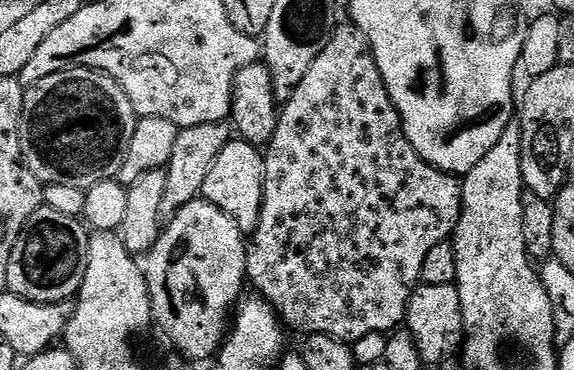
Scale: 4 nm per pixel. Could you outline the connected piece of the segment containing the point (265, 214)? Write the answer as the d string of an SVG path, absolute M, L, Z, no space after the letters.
M355 25L347 26L337 26L326 49L320 51L306 77L302 77L302 85L298 85L298 89L294 89L292 96L283 104L278 129L266 145L262 213L248 243L246 269L247 282L260 290L257 291L259 296L275 307L276 314L289 328L292 326L294 330L304 331L308 335L329 335L351 345L370 333L391 333L405 322L408 302L412 292L421 286L420 274L430 249L445 242L455 232L456 223L460 220L460 209L464 205L464 188L457 176L430 166L416 152L414 145L410 145L398 109L382 81L370 41Z

